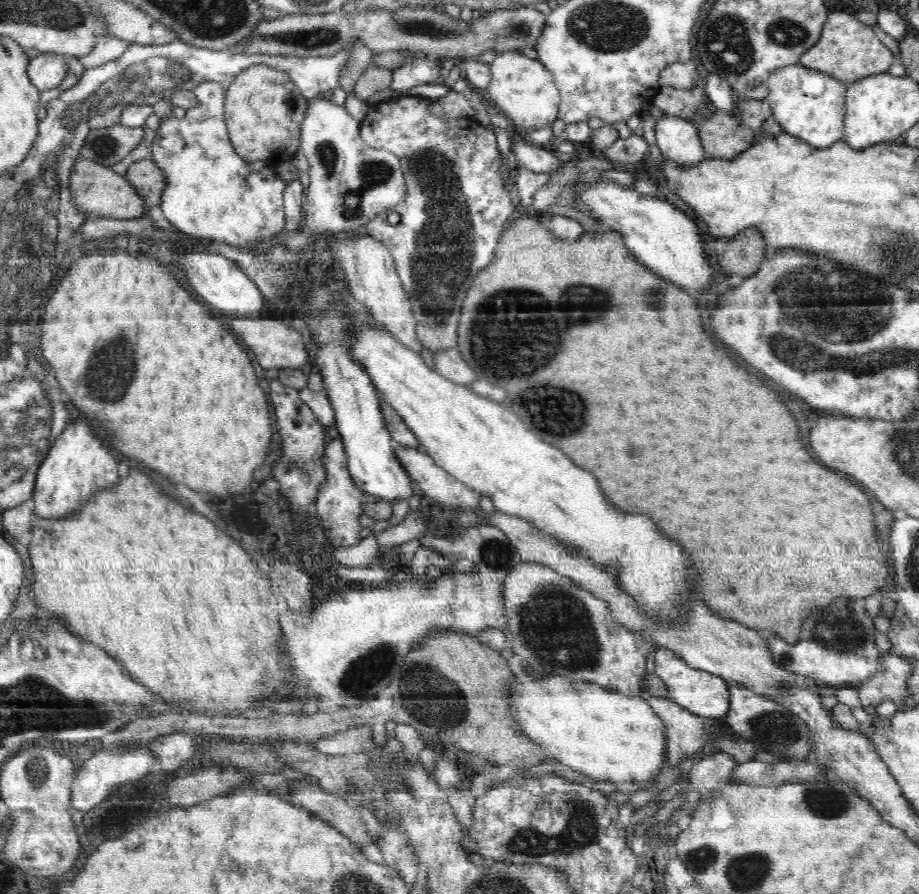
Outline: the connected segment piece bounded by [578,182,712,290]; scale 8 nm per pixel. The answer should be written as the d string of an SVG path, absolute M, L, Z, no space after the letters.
M600 182L588 188L584 198L585 206L578 210L592 216L602 226L622 233L633 257L659 277L698 290L712 284L712 270L704 254L704 238L688 214L676 210L660 197L639 194L632 187L613 182Z

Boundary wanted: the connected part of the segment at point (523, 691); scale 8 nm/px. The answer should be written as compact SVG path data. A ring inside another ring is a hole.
M525 672L516 675L513 685L510 711L514 719L522 725L524 734L541 745L546 754L561 764L573 770L588 775L598 781L607 780L621 785L624 782L634 782L641 786L646 782L653 782L665 763L664 753L668 752L668 733L665 721L654 712L647 703L646 696L624 696L620 693L596 687L594 683L574 684L566 678L550 680L550 684L540 684Z

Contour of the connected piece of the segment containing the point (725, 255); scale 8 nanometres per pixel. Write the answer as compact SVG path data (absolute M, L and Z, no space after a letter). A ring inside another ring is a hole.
M746 227L733 236L719 258L721 271L734 276L752 276L765 259L766 244L760 229Z

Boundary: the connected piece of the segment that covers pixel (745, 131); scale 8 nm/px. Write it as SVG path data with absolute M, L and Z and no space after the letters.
M738 97L737 115L726 113L716 109L713 115L707 119L702 119L699 123L694 123L698 129L701 145L705 150L706 158L730 160L738 158L752 146L756 136L761 132L766 119L772 117L772 111L766 100L759 98L742 99Z

